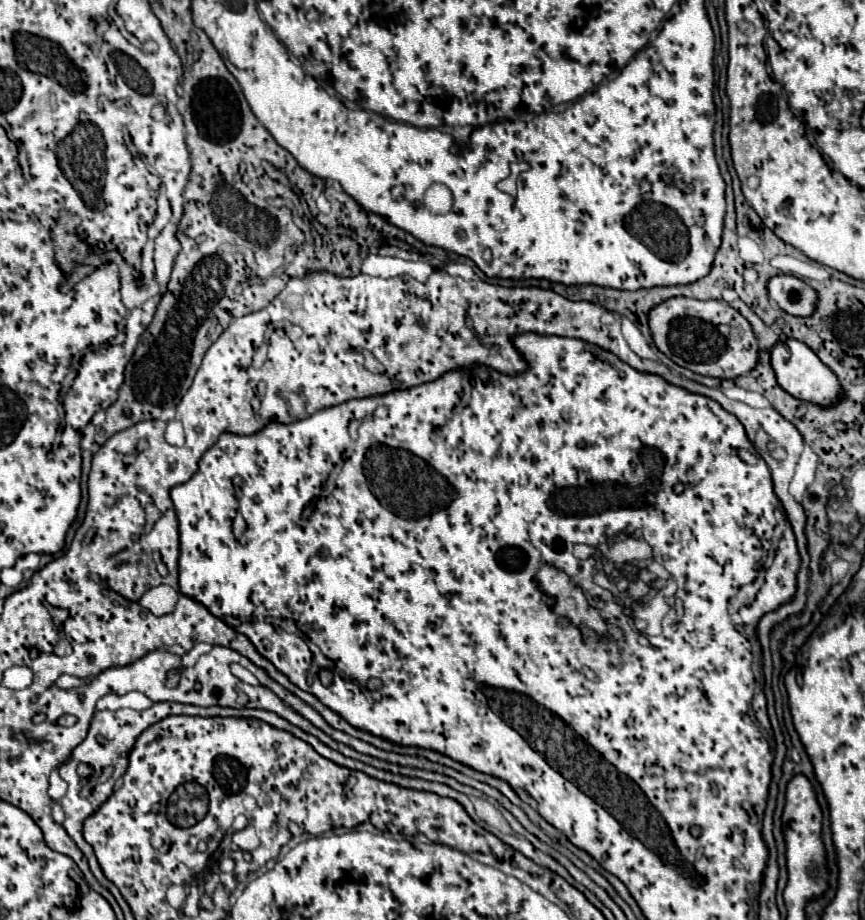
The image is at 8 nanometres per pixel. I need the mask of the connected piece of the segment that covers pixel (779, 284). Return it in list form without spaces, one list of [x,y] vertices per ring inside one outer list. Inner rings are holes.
[[[790,274],[774,276],[768,282],[768,292],[770,292],[770,298],[784,312],[792,316],[808,318],[816,310],[816,302],[818,302],[816,290],[796,276],[790,276]]]

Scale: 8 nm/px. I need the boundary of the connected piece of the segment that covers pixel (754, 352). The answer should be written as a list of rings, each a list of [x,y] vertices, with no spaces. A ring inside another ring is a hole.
[[[670,298],[650,310],[648,324],[658,350],[678,366],[696,374],[732,380],[748,374],[758,364],[758,338],[750,322],[738,310],[720,300],[702,302],[694,298]]]

